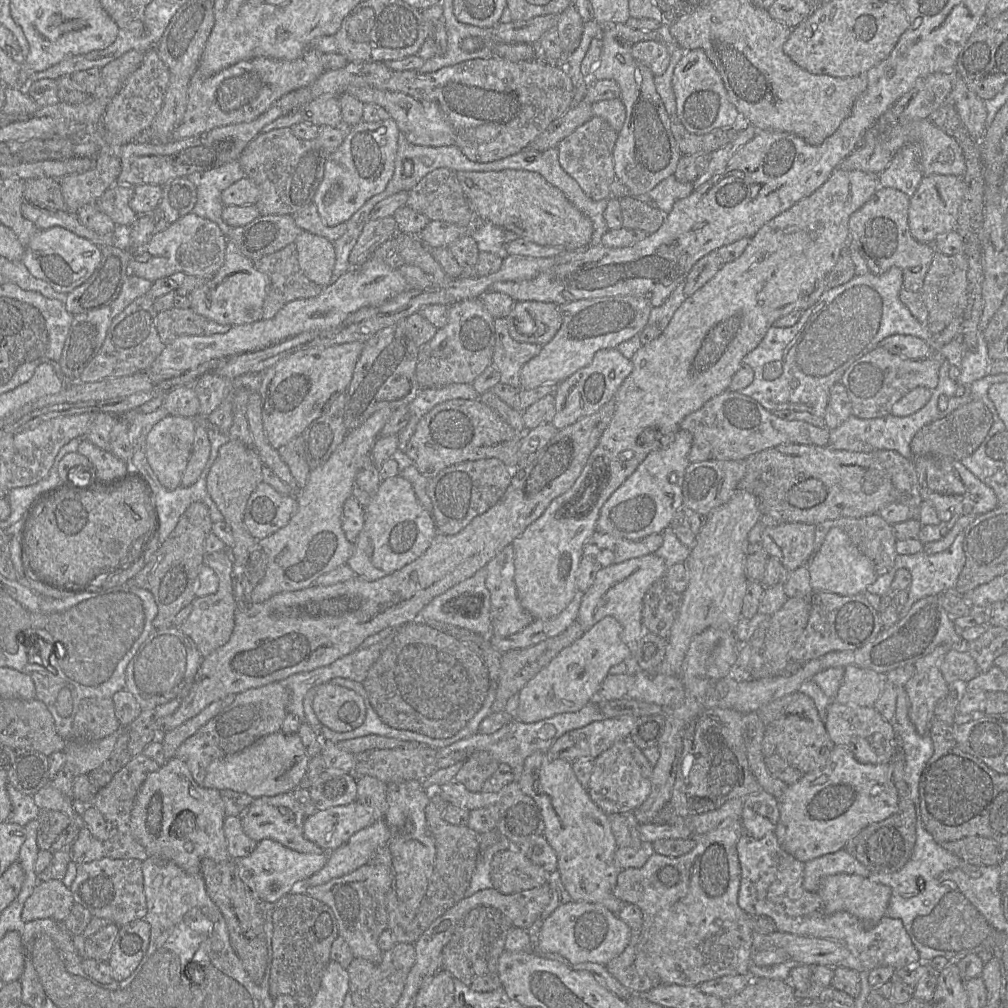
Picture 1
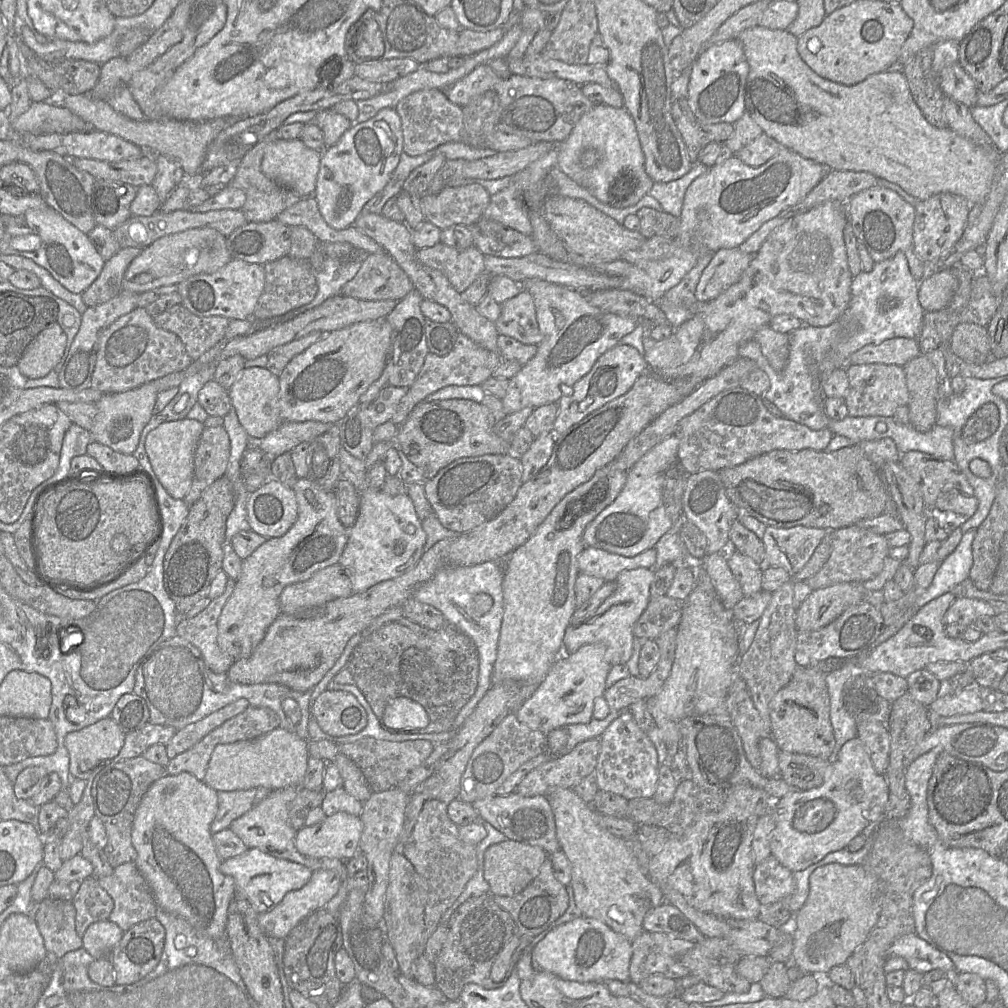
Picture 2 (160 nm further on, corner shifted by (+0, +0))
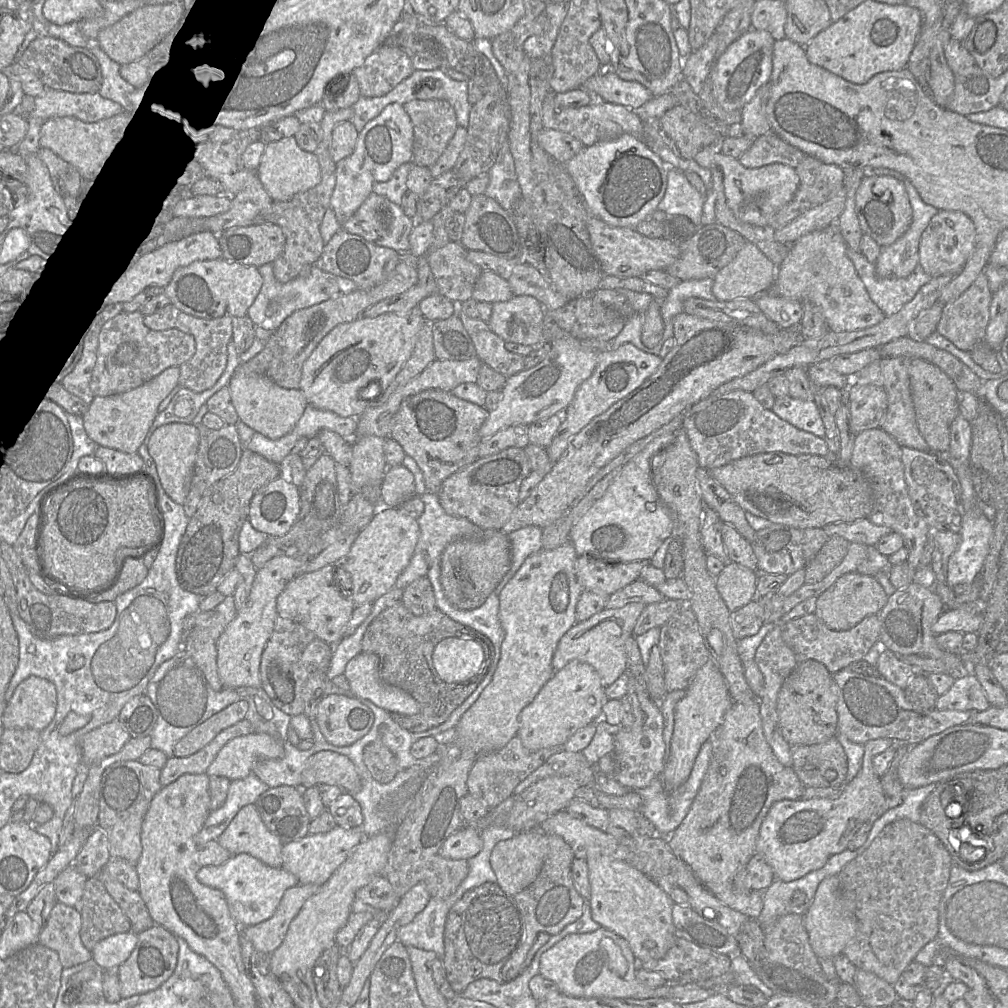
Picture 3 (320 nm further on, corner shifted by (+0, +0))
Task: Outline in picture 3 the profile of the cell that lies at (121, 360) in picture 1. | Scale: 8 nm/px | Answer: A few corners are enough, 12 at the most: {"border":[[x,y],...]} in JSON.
{"border":[[135,312],[102,332],[94,397],[136,389],[196,350]]}

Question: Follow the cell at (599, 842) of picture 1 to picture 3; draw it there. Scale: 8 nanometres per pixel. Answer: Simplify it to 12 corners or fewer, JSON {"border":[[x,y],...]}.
{"border":[[607,856],[585,860],[592,919],[638,963],[676,940],[671,898]]}

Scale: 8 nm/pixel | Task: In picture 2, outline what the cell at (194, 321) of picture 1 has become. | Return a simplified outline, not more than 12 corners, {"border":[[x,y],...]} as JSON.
{"border":[[182,304],[153,317],[192,361],[224,343],[229,319]]}

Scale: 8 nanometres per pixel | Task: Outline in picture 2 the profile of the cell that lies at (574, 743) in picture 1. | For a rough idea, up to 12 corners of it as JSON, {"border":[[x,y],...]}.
{"border":[[600,739],[576,745],[531,770],[522,796],[573,789],[593,774]]}

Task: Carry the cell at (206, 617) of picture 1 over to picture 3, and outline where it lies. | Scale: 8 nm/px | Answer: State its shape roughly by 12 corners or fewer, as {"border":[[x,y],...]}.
{"border":[[234,597],[200,613],[182,649],[215,691],[223,688],[217,642],[235,615]]}

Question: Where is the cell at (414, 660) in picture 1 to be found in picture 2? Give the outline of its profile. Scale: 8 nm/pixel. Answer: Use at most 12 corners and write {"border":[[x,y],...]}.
{"border":[[402,617],[346,667],[381,723],[407,697],[450,730],[479,656],[462,632]]}

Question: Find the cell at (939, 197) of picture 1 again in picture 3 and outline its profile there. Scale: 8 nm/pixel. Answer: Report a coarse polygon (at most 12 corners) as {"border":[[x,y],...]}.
{"border":[[939,210],[919,241],[930,276],[957,274],[975,247],[972,220]]}

